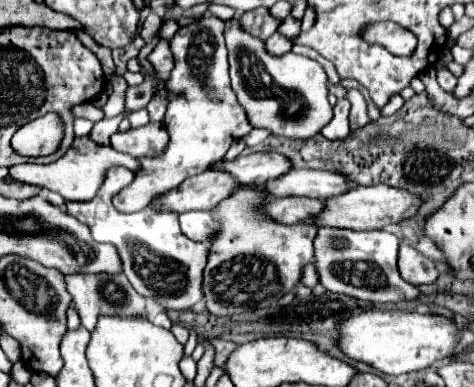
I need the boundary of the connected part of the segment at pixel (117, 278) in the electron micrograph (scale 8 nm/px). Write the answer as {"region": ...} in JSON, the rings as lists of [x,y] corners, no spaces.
{"region":[[[124,273],[120,275],[66,275],[66,287],[74,299],[74,307],[82,319],[82,325],[88,331],[94,331],[98,317],[102,315],[146,319],[144,297],[134,291],[134,287],[128,283]]]}

